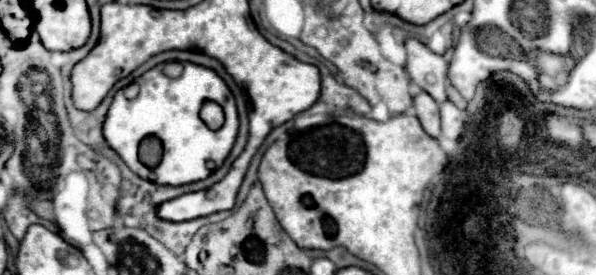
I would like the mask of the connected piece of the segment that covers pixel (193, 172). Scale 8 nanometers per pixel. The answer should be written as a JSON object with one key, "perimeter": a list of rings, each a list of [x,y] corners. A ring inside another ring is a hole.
{"perimeter":[[[184,63],[184,73],[176,79],[170,79],[162,73],[160,67],[154,67],[140,77],[138,85],[140,93],[132,101],[124,97],[122,89],[116,93],[102,125],[106,143],[122,157],[122,161],[136,175],[148,179],[146,167],[138,161],[138,141],[148,135],[154,135],[162,142],[162,160],[156,167],[158,184],[184,185],[202,181],[214,171],[214,167],[220,167],[224,163],[238,135],[238,113],[230,89],[212,69],[194,63]],[[204,101],[216,101],[224,109],[226,121],[224,127],[220,127],[218,131],[208,129],[198,115]]]}

